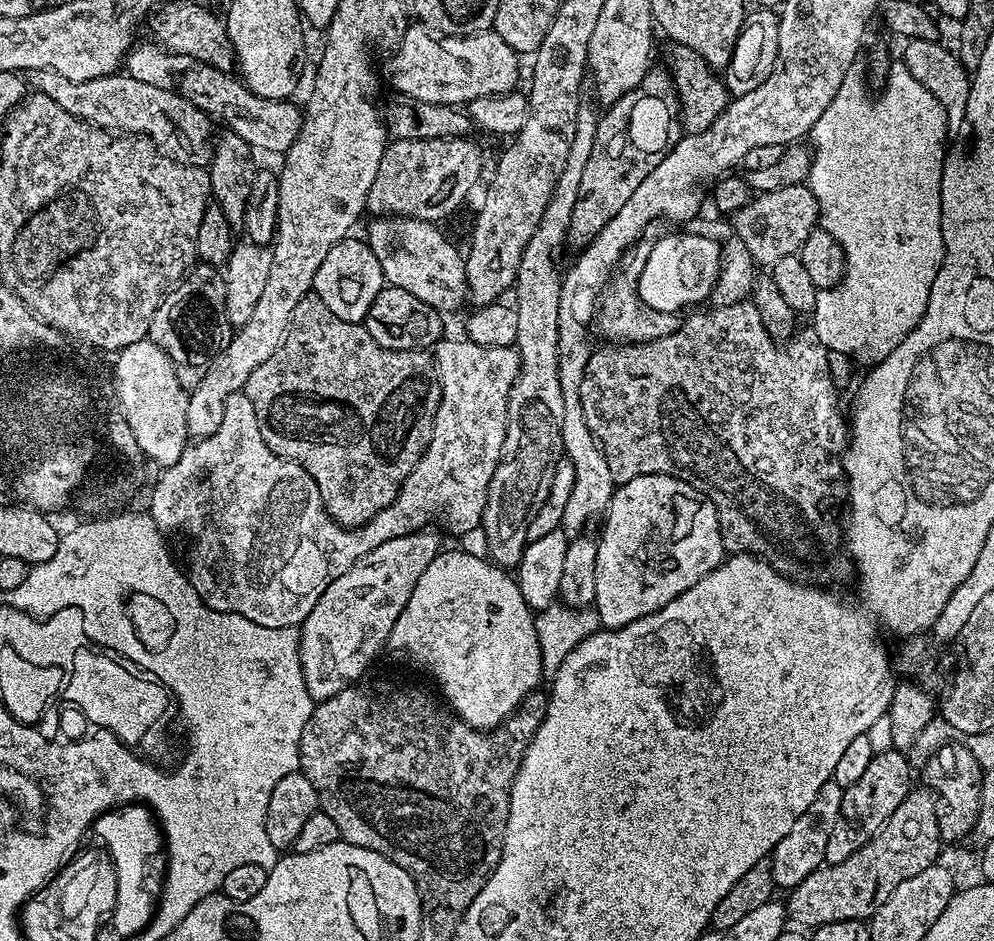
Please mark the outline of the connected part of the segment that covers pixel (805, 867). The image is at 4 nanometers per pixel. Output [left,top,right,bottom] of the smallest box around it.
[770,780,844,889]

